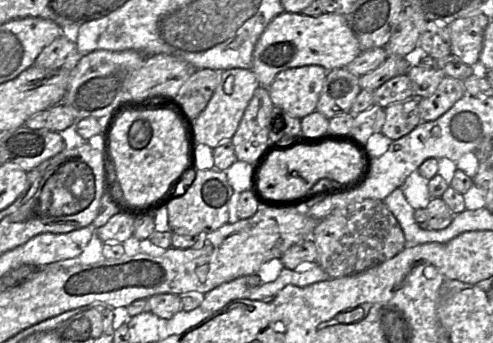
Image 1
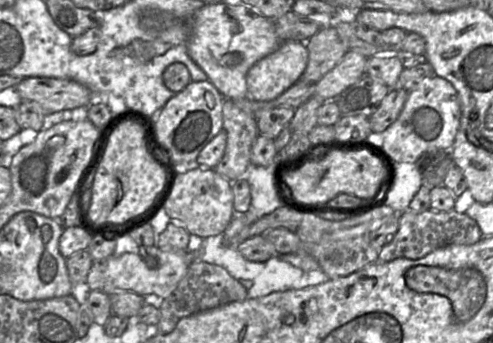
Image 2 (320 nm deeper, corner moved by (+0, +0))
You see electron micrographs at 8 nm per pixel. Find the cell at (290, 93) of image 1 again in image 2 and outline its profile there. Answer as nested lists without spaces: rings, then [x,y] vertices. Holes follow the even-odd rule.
[[[283,41],[277,50],[257,61],[248,70],[248,96],[256,102],[277,98],[300,80],[308,59],[305,42]]]

